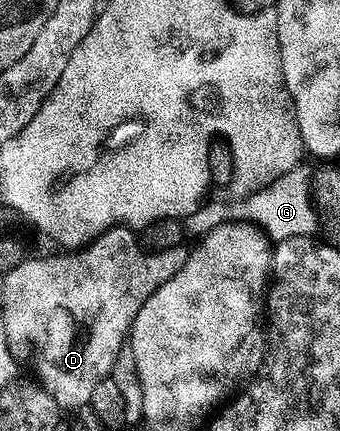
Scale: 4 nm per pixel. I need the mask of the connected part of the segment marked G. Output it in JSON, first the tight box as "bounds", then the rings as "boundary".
{"bounds":[183,164,319,242],"boundary":[[[301,164],[250,197],[232,200],[232,203],[220,200],[204,202],[193,214],[183,219],[184,233],[189,239],[198,240],[223,223],[245,221],[260,228],[274,242],[311,237],[319,227],[319,217],[311,194],[313,180],[314,170],[307,164]]]}

